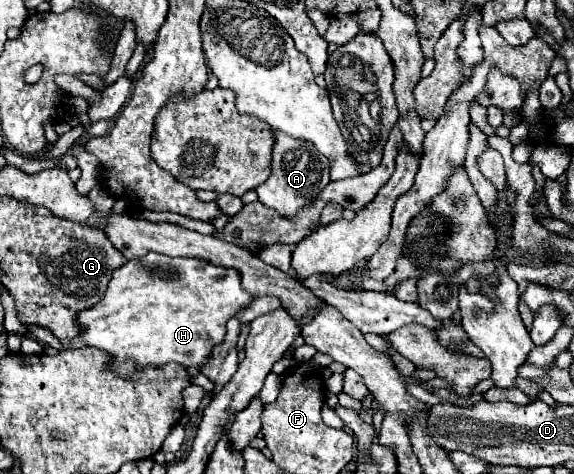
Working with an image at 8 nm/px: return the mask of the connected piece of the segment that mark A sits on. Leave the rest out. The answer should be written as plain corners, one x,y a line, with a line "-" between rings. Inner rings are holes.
274,131
274,147
272,147
272,175
266,183
256,187
258,201
266,207
276,209
282,217
294,217
298,209
308,205
316,195
330,183
330,163
318,153
318,149
302,139
294,139
282,131

